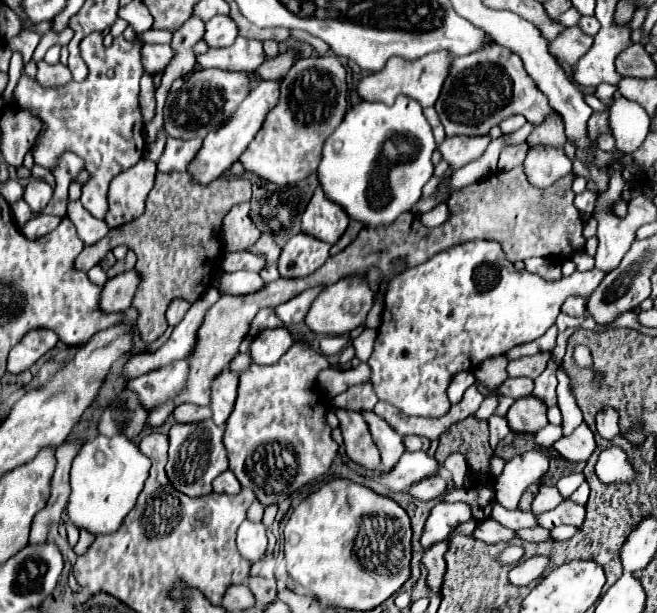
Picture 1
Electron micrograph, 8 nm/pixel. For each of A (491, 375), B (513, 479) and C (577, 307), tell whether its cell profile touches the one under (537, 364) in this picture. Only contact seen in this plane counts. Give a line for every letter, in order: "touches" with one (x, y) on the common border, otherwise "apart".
A: touches (506, 369)
B: apart
C: apart

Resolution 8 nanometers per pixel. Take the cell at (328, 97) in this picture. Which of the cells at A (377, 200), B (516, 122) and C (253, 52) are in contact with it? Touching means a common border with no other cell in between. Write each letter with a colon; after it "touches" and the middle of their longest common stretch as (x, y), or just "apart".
A: touches (327, 137)
B: apart
C: apart

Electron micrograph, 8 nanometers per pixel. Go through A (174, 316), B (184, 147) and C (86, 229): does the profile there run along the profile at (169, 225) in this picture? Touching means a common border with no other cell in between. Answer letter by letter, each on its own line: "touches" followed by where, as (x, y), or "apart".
A: touches (171, 303)
B: touches (172, 171)
C: touches (99, 239)

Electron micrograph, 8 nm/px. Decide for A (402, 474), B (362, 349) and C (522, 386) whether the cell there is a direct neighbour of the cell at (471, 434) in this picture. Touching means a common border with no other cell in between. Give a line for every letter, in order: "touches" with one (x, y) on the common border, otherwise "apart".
A: touches (437, 461)
B: apart
C: apart

